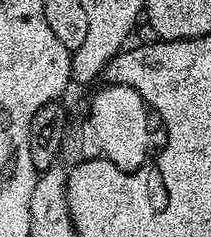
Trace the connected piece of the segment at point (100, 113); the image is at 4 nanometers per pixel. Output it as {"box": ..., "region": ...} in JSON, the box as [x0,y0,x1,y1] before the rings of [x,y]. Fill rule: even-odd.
{"box":[72,84,166,167],"region":[[[111,84],[110,89],[102,89],[90,101],[90,114],[78,125],[78,130],[73,130],[72,141],[78,144],[78,157],[89,159],[91,157],[103,157],[106,161],[112,161],[123,167],[131,163],[146,163],[157,158],[159,152],[166,147],[166,130],[160,127],[155,114],[148,108],[146,100],[134,89],[123,85]]]}

